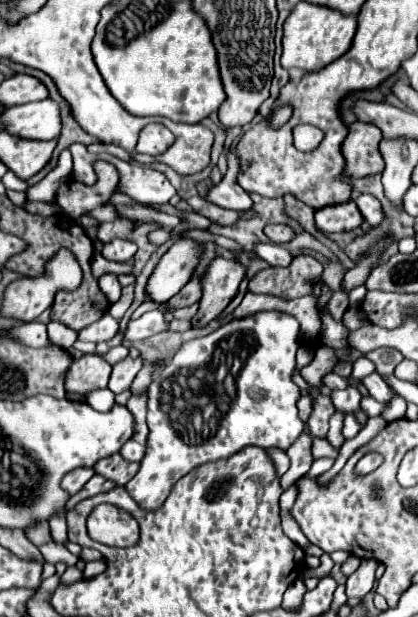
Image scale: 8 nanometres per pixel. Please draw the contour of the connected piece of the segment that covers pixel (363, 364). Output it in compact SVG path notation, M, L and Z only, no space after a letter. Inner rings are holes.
M362 355L360 359L356 359L356 361L354 361L354 371L352 371L352 375L354 375L356 379L360 379L360 381L362 381L362 379L364 379L366 375L370 375L372 371L374 371L374 363L372 363L368 357L364 357L364 355Z

